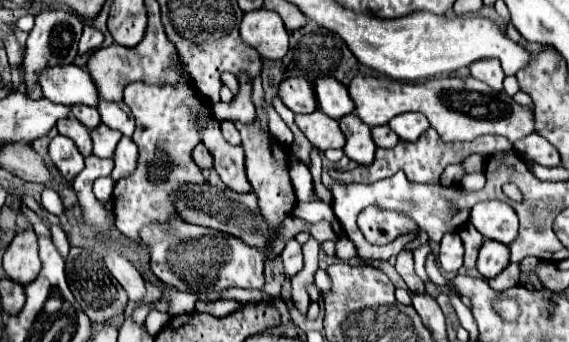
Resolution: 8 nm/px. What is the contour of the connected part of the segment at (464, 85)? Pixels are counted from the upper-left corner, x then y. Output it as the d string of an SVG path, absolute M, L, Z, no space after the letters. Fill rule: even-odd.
M358 73L348 85L350 97L356 103L356 115L370 127L386 125L392 117L408 111L420 111L428 117L430 125L448 143L474 141L478 135L502 135L510 143L534 131L532 111L522 109L504 91L492 91L486 83L472 77L442 77L426 83L400 83L390 77L372 77Z

